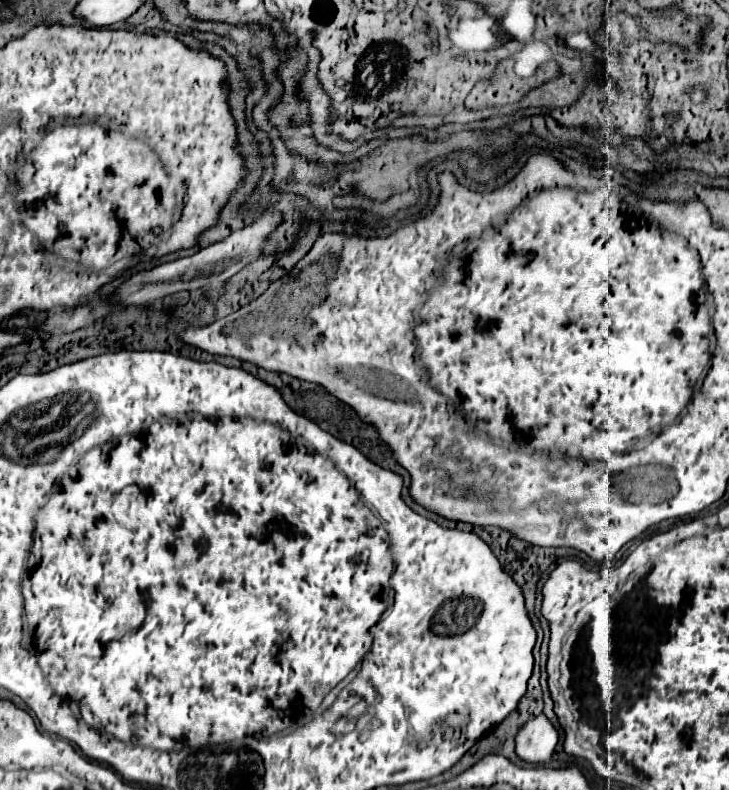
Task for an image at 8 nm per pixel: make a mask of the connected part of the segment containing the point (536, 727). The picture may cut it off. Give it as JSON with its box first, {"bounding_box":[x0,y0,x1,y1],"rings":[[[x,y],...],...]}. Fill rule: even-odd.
{"bounding_box":[516,714,558,764],"rings":[[[540,714],[524,724],[516,736],[516,754],[524,762],[544,764],[552,758],[554,748],[558,744],[558,730],[550,724],[550,720]]]}

